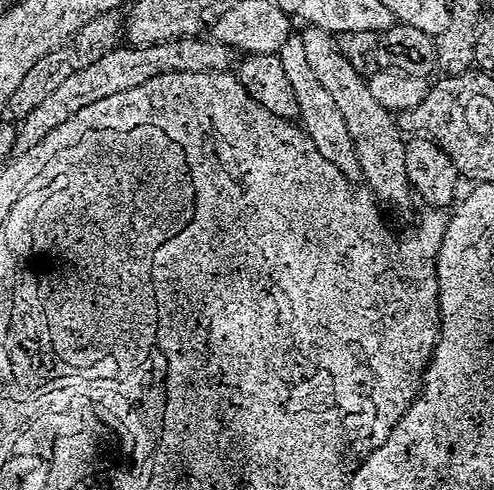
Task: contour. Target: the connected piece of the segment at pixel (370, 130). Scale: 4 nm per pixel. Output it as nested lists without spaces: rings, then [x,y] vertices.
[[[319,31],[307,41],[307,59],[315,71],[318,84],[324,85],[333,95],[341,115],[345,115],[345,123],[349,123],[349,135],[353,135],[353,143],[357,157],[363,168],[365,181],[383,201],[388,201],[395,209],[403,209],[413,200],[413,190],[406,175],[405,153],[407,142],[405,134],[399,130],[399,122],[384,102],[373,95],[368,78],[362,77],[349,63],[349,59],[338,48],[336,42],[328,34]]]

